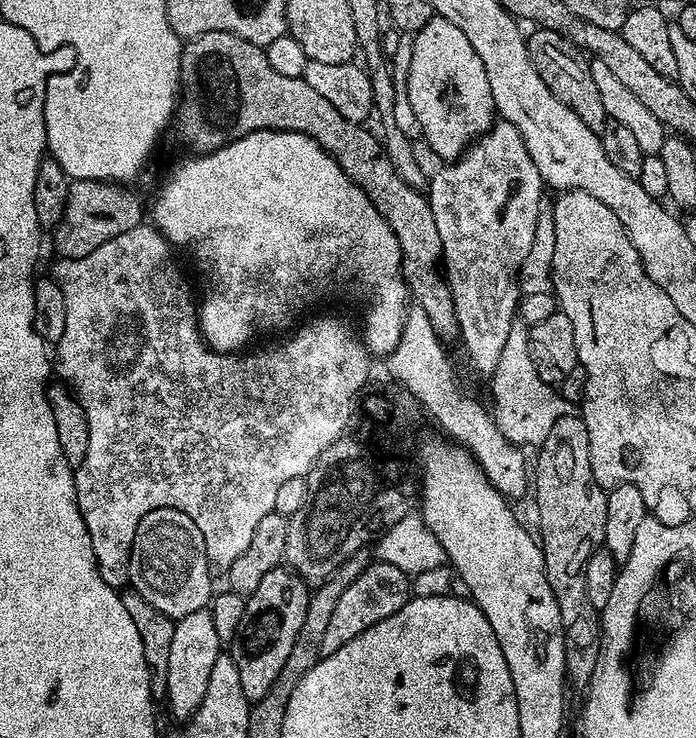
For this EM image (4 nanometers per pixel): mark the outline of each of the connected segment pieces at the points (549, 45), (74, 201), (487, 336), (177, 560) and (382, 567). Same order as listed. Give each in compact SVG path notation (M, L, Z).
M537 27L533 32L536 33L527 37L528 53L530 62L534 62L534 70L538 70L538 78L542 78L542 82L550 86L550 94L554 94L558 102L570 106L570 110L574 110L574 114L578 114L578 118L582 118L582 122L590 126L590 130L598 134L603 132L610 122L610 117L606 106L602 106L602 98L598 98L598 86L594 86L594 78L585 53L571 40L554 30Z
M73 180L68 185L68 197L66 198L66 210L62 218L56 223L54 235L56 235L56 256L69 260L70 258L86 258L90 250L102 246L102 242L110 242L110 238L118 238L118 234L126 234L134 226L138 226L145 219L146 204L140 201L136 192L131 192L131 187L120 182L107 180Z
M500 120L493 123L484 135L476 139L475 144L469 146L456 160L445 163L436 173L431 173L426 185L426 195L430 206L434 210L434 222L438 226L438 235L442 237L442 271L445 280L448 282L448 289L454 298L454 314L458 318L460 327L459 343L464 343L464 352L468 360L484 375L484 378L491 377L492 371L498 366L502 358L502 350L506 350L506 338L510 338L510 330L518 320L518 305L522 295L522 285L519 281L520 271L534 246L534 230L538 226L538 206L540 201L545 199L546 185L544 179L538 174L538 166L534 166L534 158L530 158L530 150L526 150L526 142L522 134L510 122Z
M159 508L140 519L128 559L128 584L154 610L162 610L162 614L177 621L194 610L208 608L214 595L212 575L202 530L194 526L190 514L177 508Z
M379 562L369 563L368 568L362 570L362 574L358 574L358 578L354 578L354 582L350 582L350 586L346 586L346 590L342 590L342 598L338 598L338 606L334 606L334 614L330 614L330 622L326 625L326 638L322 638L320 655L334 654L334 650L338 650L338 646L346 646L346 642L350 642L350 638L358 638L358 634L362 634L362 630L370 630L370 626L374 626L374 622L382 622L382 618L390 618L390 614L394 614L394 610L402 610L402 606L406 606L409 599L410 576L408 574L396 566Z

